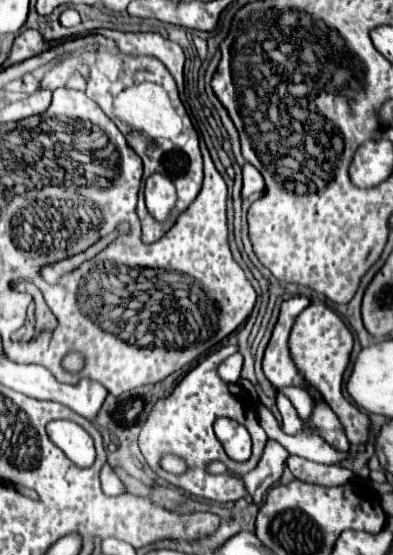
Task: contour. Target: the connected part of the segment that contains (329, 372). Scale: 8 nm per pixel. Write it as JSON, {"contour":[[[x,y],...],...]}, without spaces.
{"contour":[[[311,302],[293,323],[289,335],[289,353],[295,367],[305,377],[305,383],[315,387],[321,393],[321,399],[335,411],[339,421],[343,423],[343,431],[351,443],[365,443],[369,435],[369,419],[363,411],[359,411],[351,401],[341,395],[341,377],[349,363],[349,355],[353,349],[353,335],[341,321],[341,317],[322,303]]]}

